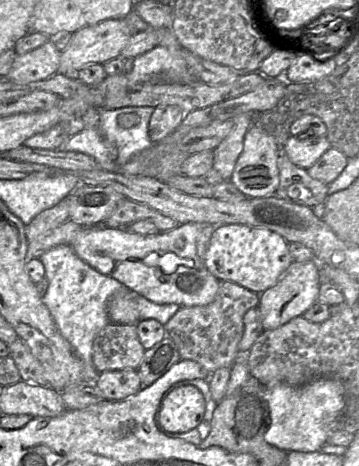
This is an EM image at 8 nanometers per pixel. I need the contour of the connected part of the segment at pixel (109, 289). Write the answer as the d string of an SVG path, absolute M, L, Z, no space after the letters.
M59 245L39 257L45 268L48 289L42 301L49 309L61 335L72 345L83 362L82 382L95 382L100 374L93 363L93 341L100 330L110 323L107 304L110 297L126 287L84 262L70 245Z

